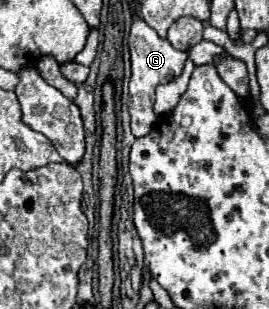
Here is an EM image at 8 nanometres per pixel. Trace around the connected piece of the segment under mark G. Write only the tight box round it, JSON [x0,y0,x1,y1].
[129,16,187,136]

